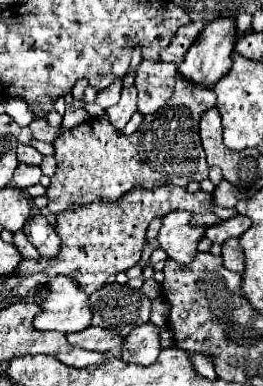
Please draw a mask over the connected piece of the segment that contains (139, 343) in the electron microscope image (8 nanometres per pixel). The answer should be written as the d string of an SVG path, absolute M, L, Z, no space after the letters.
M143 323L135 327L127 337L125 337L125 349L121 359L137 365L151 365L161 353L161 339L159 339L159 327L149 323Z

